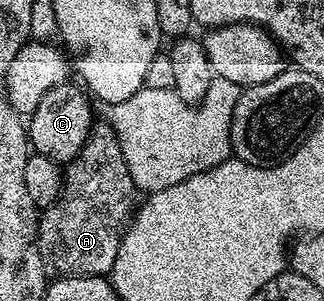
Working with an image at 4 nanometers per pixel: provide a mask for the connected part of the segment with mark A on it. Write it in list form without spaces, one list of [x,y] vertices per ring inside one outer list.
[[[97,121],[89,132],[89,139],[79,149],[79,153],[69,160],[63,171],[61,196],[40,212],[37,220],[37,244],[39,253],[45,262],[46,272],[54,276],[63,275],[99,275],[108,276],[115,265],[115,257],[119,253],[121,238],[131,222],[135,211],[133,203],[135,186],[131,181],[127,161],[116,137],[116,131],[109,121]]]

